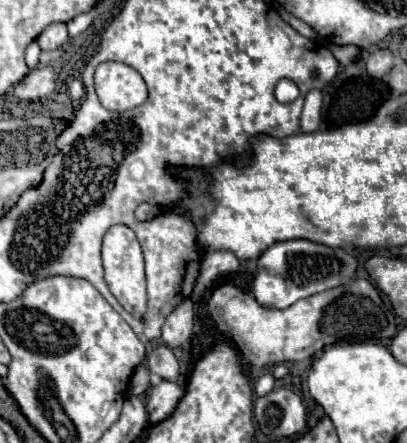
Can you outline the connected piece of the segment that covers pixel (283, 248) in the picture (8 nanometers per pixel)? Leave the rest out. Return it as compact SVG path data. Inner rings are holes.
M286 240L276 242L258 258L258 274L254 278L256 300L266 308L288 308L294 302L328 288L342 286L354 278L358 258L344 248L330 248L310 240Z

